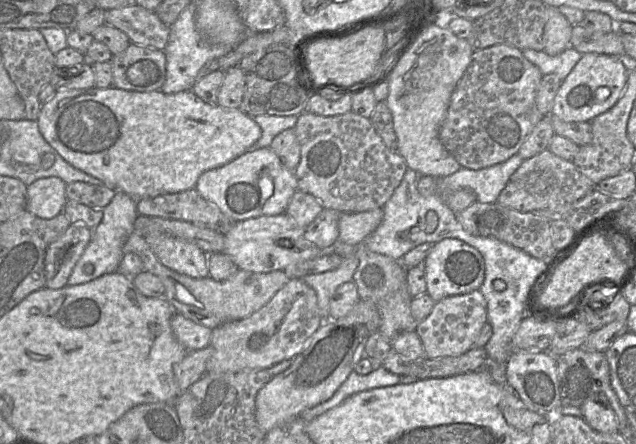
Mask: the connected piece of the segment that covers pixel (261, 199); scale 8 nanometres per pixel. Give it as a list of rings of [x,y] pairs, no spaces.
[[[268,146],[248,150],[223,166],[203,172],[195,189],[203,198],[215,204],[223,214],[233,220],[242,221],[284,213],[293,194],[298,190],[298,182],[294,171],[284,166]]]

